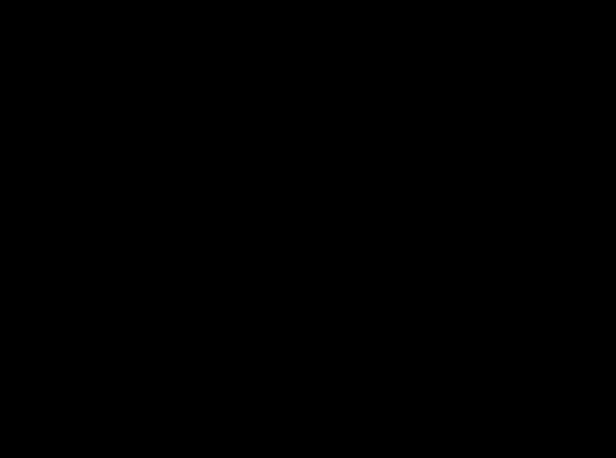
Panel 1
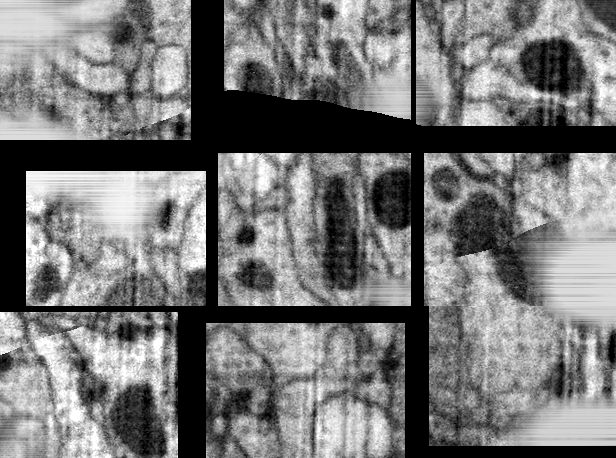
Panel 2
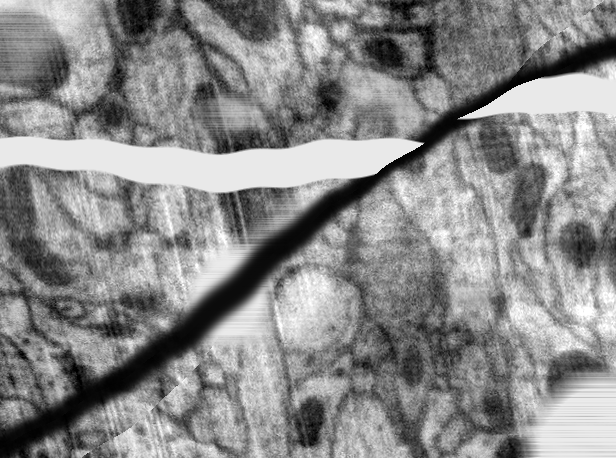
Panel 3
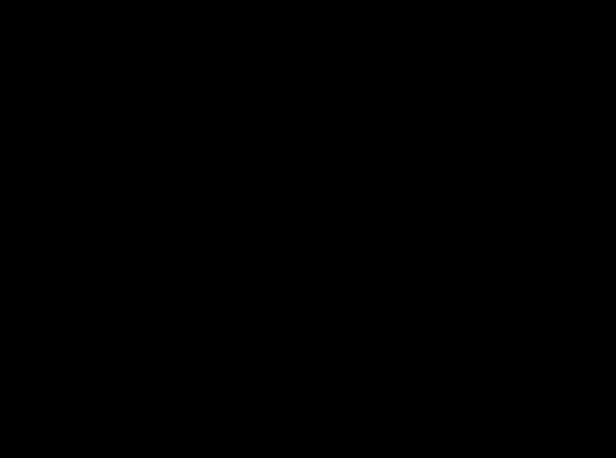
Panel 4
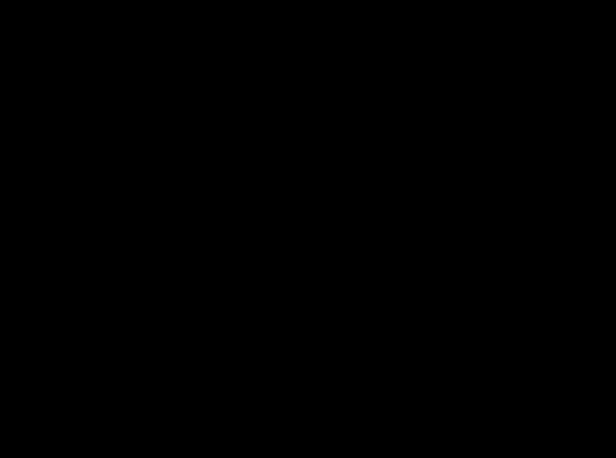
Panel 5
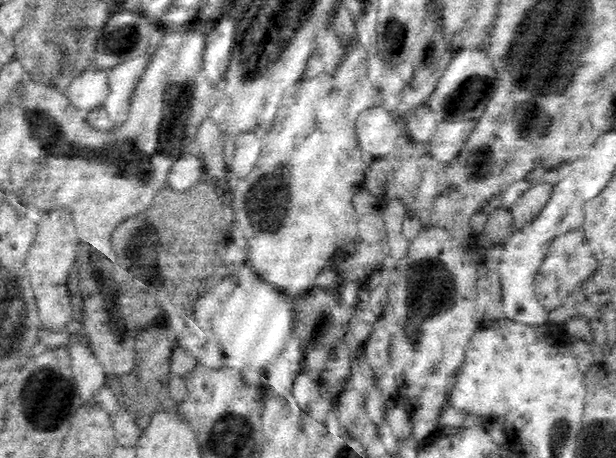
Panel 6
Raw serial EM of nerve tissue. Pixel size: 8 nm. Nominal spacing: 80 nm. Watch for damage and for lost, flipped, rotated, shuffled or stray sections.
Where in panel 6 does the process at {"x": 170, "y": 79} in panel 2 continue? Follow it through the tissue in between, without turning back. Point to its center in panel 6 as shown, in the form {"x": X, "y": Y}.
{"x": 376, "y": 129}

